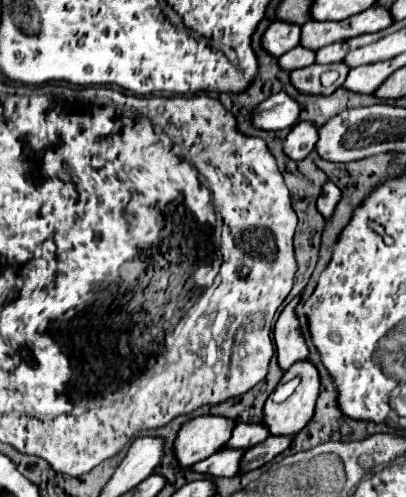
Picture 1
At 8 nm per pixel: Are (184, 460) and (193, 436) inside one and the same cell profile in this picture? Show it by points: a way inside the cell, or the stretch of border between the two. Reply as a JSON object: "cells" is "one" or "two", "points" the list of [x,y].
{"cells":"one","points":[[189,448]]}

